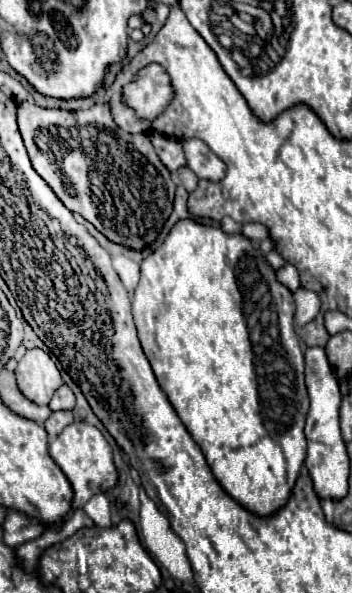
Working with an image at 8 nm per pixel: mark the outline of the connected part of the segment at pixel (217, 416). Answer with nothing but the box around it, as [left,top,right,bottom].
[133,219,309,517]

